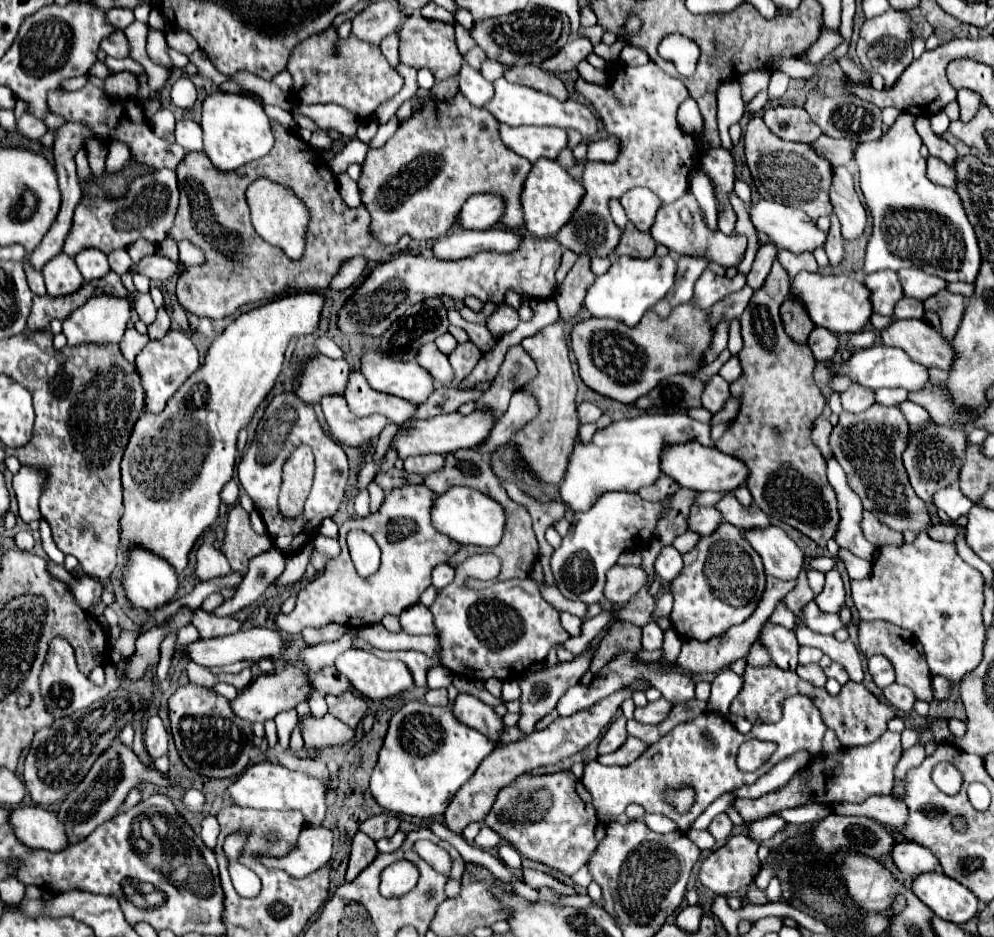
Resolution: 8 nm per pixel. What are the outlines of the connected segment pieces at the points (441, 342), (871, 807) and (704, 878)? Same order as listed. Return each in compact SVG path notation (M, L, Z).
M445 332L445 334L441 334L441 336L435 340L435 344L437 344L437 348L439 348L443 354L449 354L449 352L455 350L457 340L455 340L449 332Z
M869 796L863 804L835 804L835 814L869 816L889 828L901 828L907 824L907 804L895 802L891 796Z
M739 834L739 836L731 836L721 848L717 848L717 850L713 850L703 862L701 862L701 868L699 868L699 882L705 886L705 888L709 888L711 892L715 892L715 894L721 894L721 896L729 896L729 894L733 894L733 892L737 892L739 888L743 888L743 886L749 886L753 880L755 880L755 876L759 874L759 868L761 868L761 862L759 862L759 858L757 858L757 844L751 840L751 838L747 838L747 836L743 836L743 834Z

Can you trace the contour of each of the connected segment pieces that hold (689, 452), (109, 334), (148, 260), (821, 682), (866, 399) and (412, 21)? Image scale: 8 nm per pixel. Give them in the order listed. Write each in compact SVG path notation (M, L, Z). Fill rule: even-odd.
M687 442L669 446L661 456L663 474L671 476L683 488L691 488L695 492L735 492L739 486L745 484L749 476L749 468L739 458L731 458L729 454L719 452L717 448L705 448L699 442Z
M99 294L99 296L93 296L91 300L87 300L75 312L71 312L71 316L67 320L63 320L63 334L65 334L69 346L83 344L83 342L95 342L95 344L121 342L129 318L131 318L129 298L121 298L115 294Z
M153 254L153 256L145 256L139 264L133 264L133 268L129 272L131 274L141 272L143 276L147 276L151 280L167 280L167 278L175 276L177 270L179 270L177 262L171 262L169 258Z
M799 664L797 666L797 674L799 674L799 678L807 680L813 686L825 686L825 682L827 682L827 676L819 668L819 664L811 664L811 666L801 666Z
M851 382L851 386L841 394L841 402L847 412L863 412L875 404L875 390Z
M419 12L411 14L403 24L401 24L401 30L399 30L399 36L401 36L401 44L399 44L399 60L407 66L413 66L417 70L421 68L429 68L433 72L433 78L439 82L439 80L445 80L453 74L459 72L463 60L461 60L461 54L455 46L455 30L453 30L453 24L445 24L445 22L435 22L435 20L427 20L423 18Z

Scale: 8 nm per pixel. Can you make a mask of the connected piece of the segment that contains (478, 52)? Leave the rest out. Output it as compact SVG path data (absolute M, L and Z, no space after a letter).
M475 46L475 48L471 48L467 54L463 54L463 60L465 60L467 64L471 64L471 68L475 68L475 70L481 68L481 62L483 62L485 58L487 58L487 56L485 56L485 52L483 52L479 46Z

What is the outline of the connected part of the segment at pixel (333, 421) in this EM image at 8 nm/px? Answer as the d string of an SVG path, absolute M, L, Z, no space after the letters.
M343 394L325 396L323 410L329 424L329 434L345 446L367 446L387 426L387 418L379 414L367 418L353 416Z

